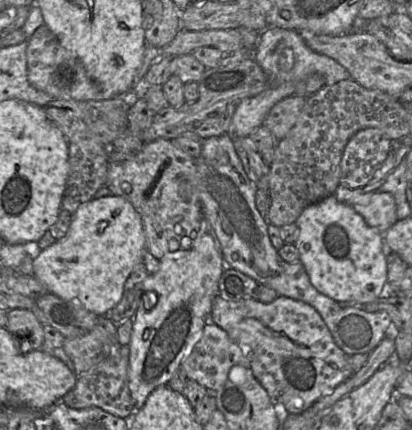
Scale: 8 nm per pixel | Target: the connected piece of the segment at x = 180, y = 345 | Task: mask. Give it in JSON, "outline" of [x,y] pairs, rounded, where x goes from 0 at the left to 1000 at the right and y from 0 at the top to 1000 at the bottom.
{"outline":[[[510,540],[481,544],[468,563],[468,572],[459,581],[432,581],[425,586],[408,586],[386,605],[386,628],[374,637],[359,637],[350,651],[350,681],[357,681],[359,693],[371,702],[371,714],[364,721],[354,721],[350,714],[350,700],[342,693],[340,707],[328,723],[323,737],[323,763],[318,774],[318,788],[311,800],[313,807],[313,905],[325,933],[328,953],[337,953],[352,937],[364,914],[388,895],[405,895],[425,863],[439,851],[442,837],[464,819],[471,802],[488,788],[498,756],[510,749],[510,733],[515,721],[515,707],[519,695],[532,686],[532,653],[546,628],[546,609],[534,577],[527,570],[527,560]]]}

